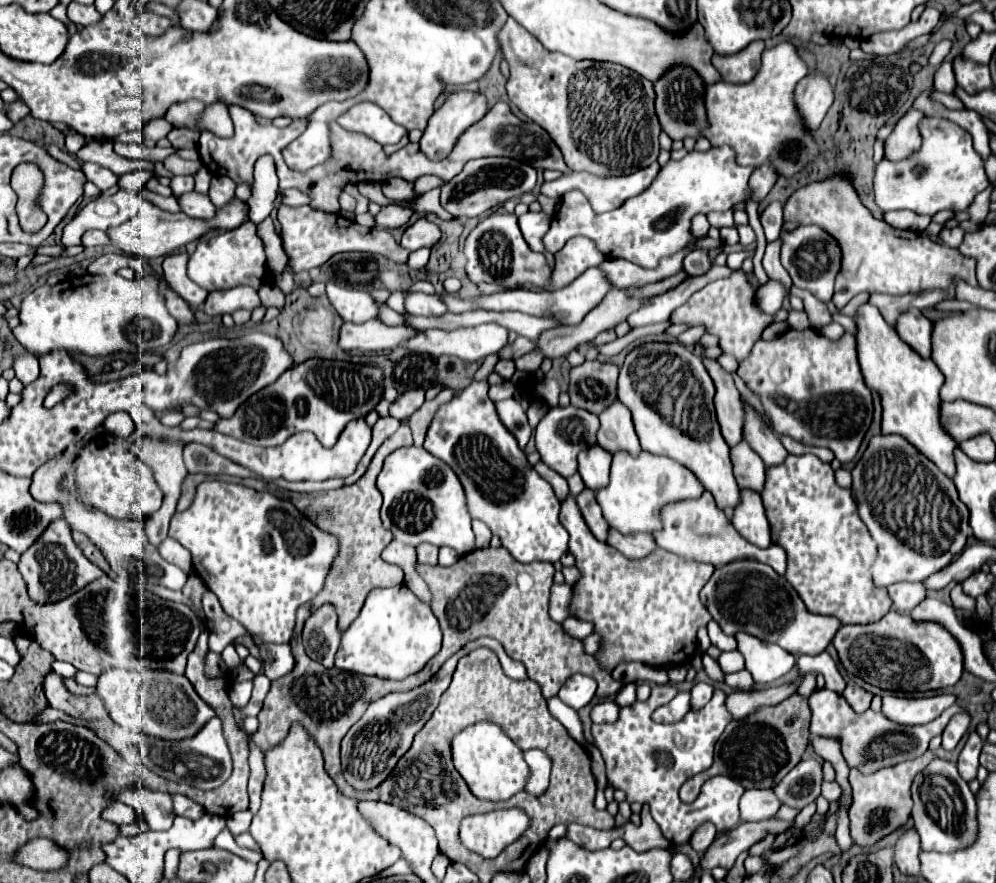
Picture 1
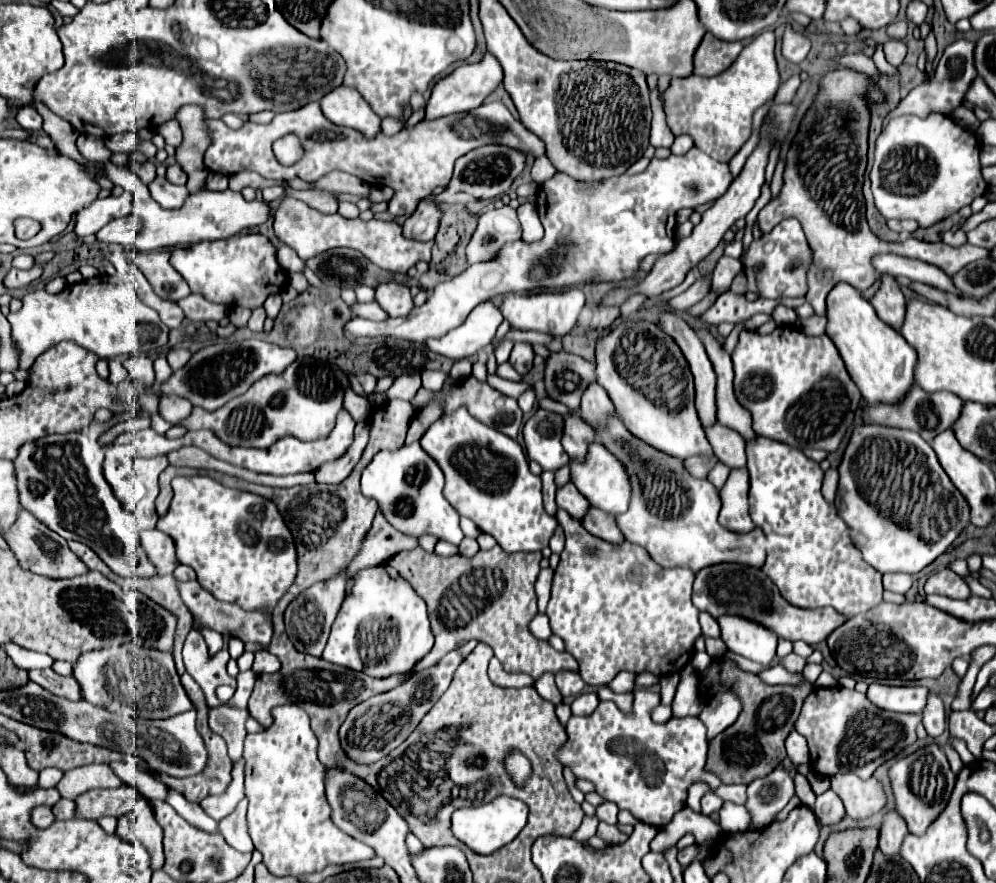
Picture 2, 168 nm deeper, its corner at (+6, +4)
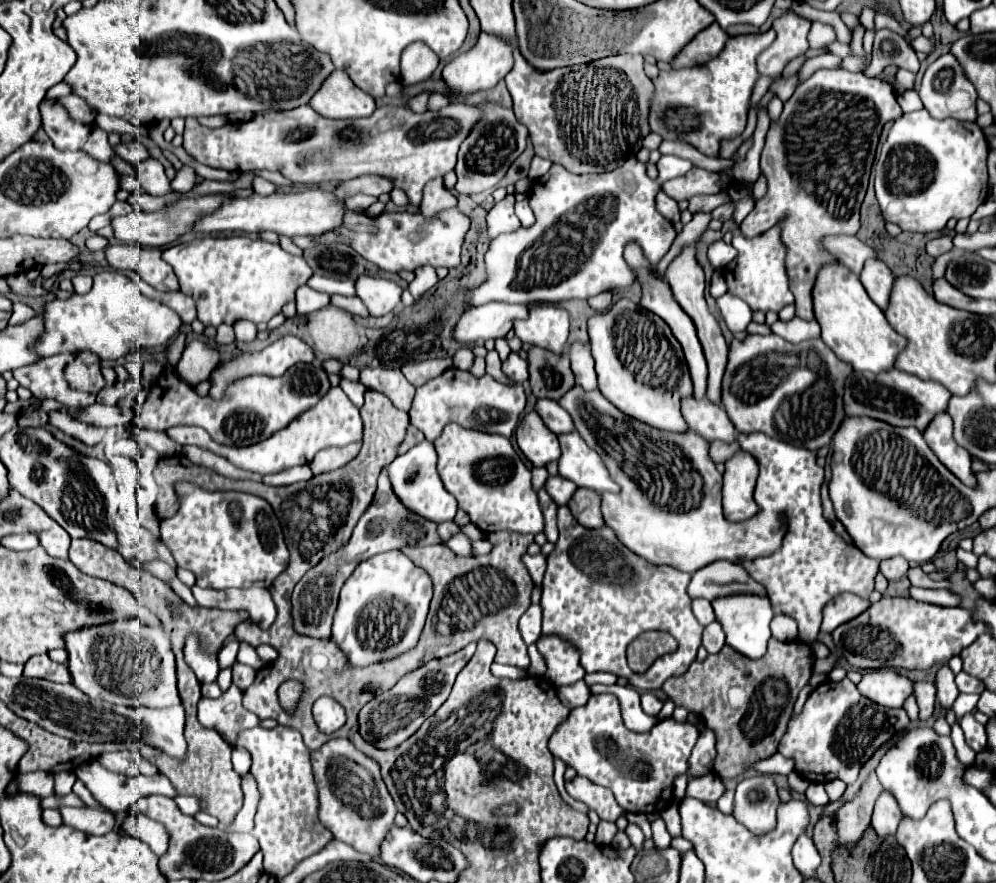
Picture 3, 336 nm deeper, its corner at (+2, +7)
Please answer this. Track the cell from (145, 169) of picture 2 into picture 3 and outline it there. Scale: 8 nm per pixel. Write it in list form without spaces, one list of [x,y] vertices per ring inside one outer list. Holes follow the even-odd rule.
[[[128,141],[128,143],[120,143],[118,147],[114,147],[116,155],[122,157],[124,161],[128,161],[130,165],[138,165],[142,161],[146,161],[150,155],[148,155],[148,149],[140,143],[140,141]]]

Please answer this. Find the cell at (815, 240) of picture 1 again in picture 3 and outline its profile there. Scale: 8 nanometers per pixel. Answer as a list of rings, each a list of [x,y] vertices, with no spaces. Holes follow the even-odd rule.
[[[780,225],[758,237],[744,237],[740,231],[734,231],[732,245],[738,249],[738,257],[732,265],[728,265],[728,293],[744,299],[752,311],[780,311],[784,305],[794,303],[794,295],[788,287],[786,245],[782,243]]]

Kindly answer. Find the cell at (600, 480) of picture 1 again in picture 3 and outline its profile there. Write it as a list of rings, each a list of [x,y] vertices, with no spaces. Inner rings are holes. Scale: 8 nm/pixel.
[[[538,399],[536,411],[542,415],[546,427],[548,427],[552,433],[562,435],[562,433],[572,433],[572,431],[576,431],[570,413],[568,413],[566,409],[562,409],[556,401]]]

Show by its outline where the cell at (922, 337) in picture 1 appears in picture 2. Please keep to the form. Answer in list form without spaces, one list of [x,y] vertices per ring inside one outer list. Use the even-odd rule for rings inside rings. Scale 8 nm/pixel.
[[[878,274],[880,288],[870,298],[870,304],[874,306],[878,318],[892,326],[894,330],[900,330],[906,314],[906,298],[900,292],[900,286],[894,276],[890,274]]]

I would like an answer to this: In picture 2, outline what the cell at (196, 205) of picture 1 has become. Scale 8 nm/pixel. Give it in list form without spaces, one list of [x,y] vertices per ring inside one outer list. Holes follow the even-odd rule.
[[[156,176],[150,184],[148,184],[148,190],[150,190],[150,196],[162,206],[162,208],[176,208],[176,206],[182,206],[182,202],[186,200],[188,196],[188,190],[186,186],[176,186],[176,184],[170,184],[166,178],[160,178]]]

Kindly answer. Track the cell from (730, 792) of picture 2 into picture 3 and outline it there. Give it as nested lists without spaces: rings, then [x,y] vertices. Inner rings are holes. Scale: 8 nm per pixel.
[[[710,773],[704,777],[690,779],[686,795],[696,797],[704,803],[716,803],[724,795],[724,791],[726,791],[726,787],[724,787],[722,779],[718,779],[718,775],[714,775],[714,773]]]

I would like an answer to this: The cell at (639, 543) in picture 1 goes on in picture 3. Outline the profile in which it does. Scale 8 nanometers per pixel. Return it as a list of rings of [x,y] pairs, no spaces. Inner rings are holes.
[[[578,489],[574,493],[574,499],[568,503],[568,507],[580,525],[584,525],[586,529],[600,529],[600,527],[604,527],[600,501],[602,499],[596,491]]]

